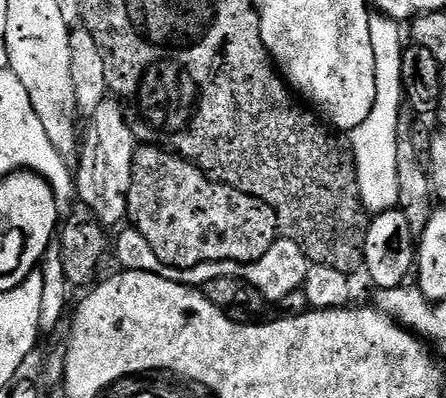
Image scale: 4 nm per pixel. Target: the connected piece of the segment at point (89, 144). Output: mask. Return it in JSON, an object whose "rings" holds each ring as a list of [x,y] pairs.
{"rings":[[[109,98],[90,114],[88,133],[83,133],[80,163],[74,169],[74,183],[79,203],[86,205],[105,226],[125,223],[128,195],[132,181],[132,159],[138,141],[132,135],[125,109],[119,100]]]}

